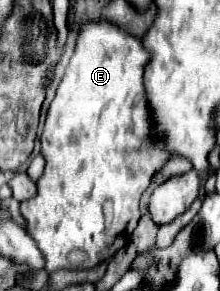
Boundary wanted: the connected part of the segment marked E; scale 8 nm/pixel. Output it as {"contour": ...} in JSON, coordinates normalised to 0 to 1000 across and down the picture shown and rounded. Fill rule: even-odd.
{"contour":[[[482,69],[391,76],[364,89],[345,179],[282,282],[264,289],[255,337],[218,371],[200,454],[182,467],[182,522],[209,550],[200,598],[164,625],[164,674],[91,694],[118,797],[173,838],[209,900],[200,928],[218,942],[273,921],[427,921],[500,859],[518,859],[555,797],[564,838],[591,832],[591,811],[636,756],[636,674],[682,632],[682,605],[755,557],[727,515],[709,515],[709,536],[682,543],[645,536],[636,515],[636,495],[691,467],[673,426],[673,351],[645,289],[655,220],[673,199],[682,186],[627,131],[591,131]],[[482,694],[500,694],[500,770],[473,742]]]}

